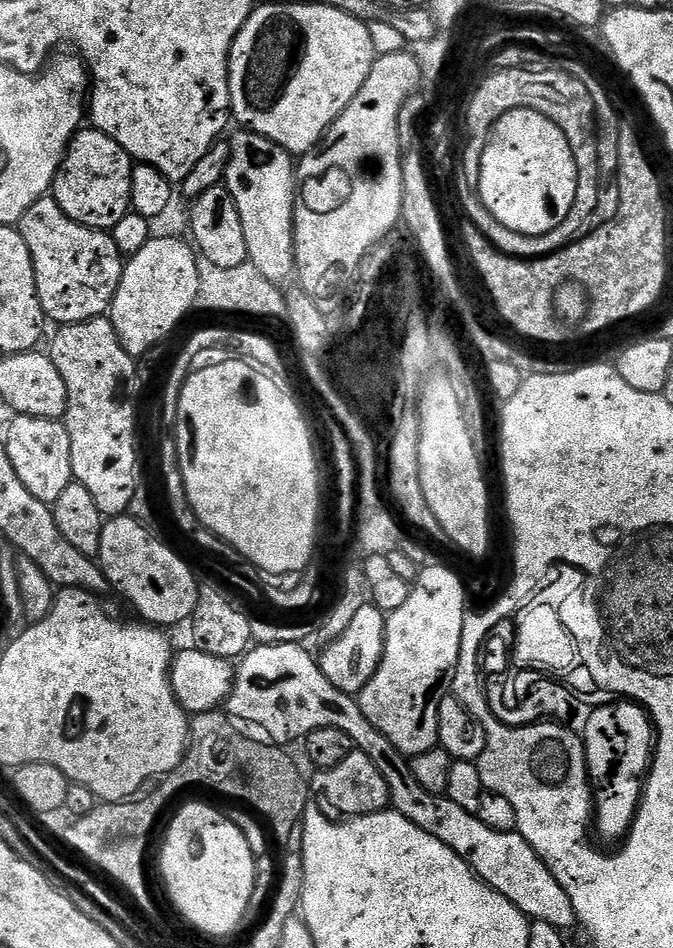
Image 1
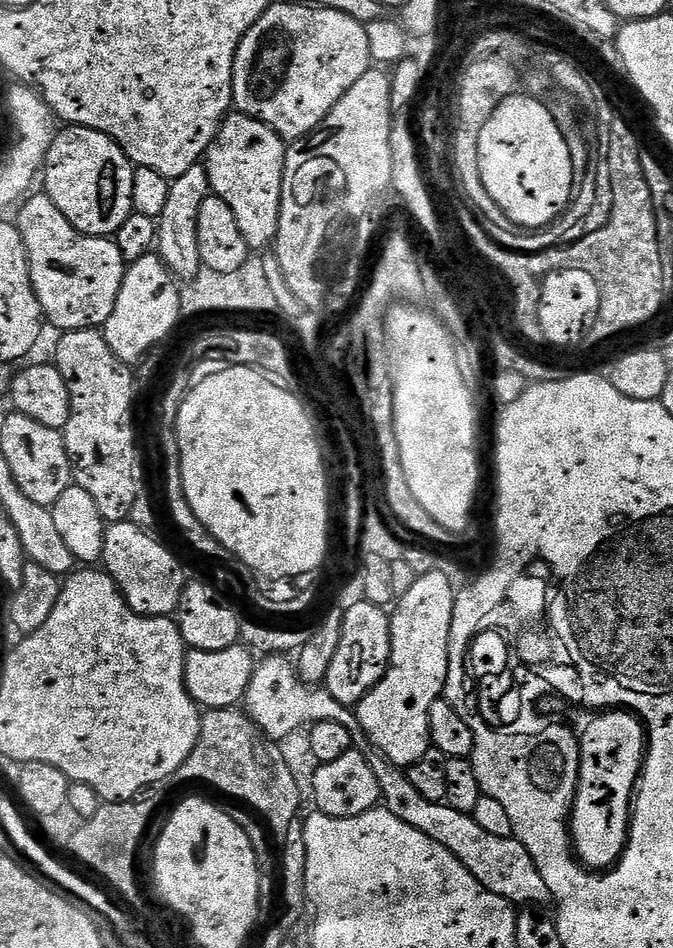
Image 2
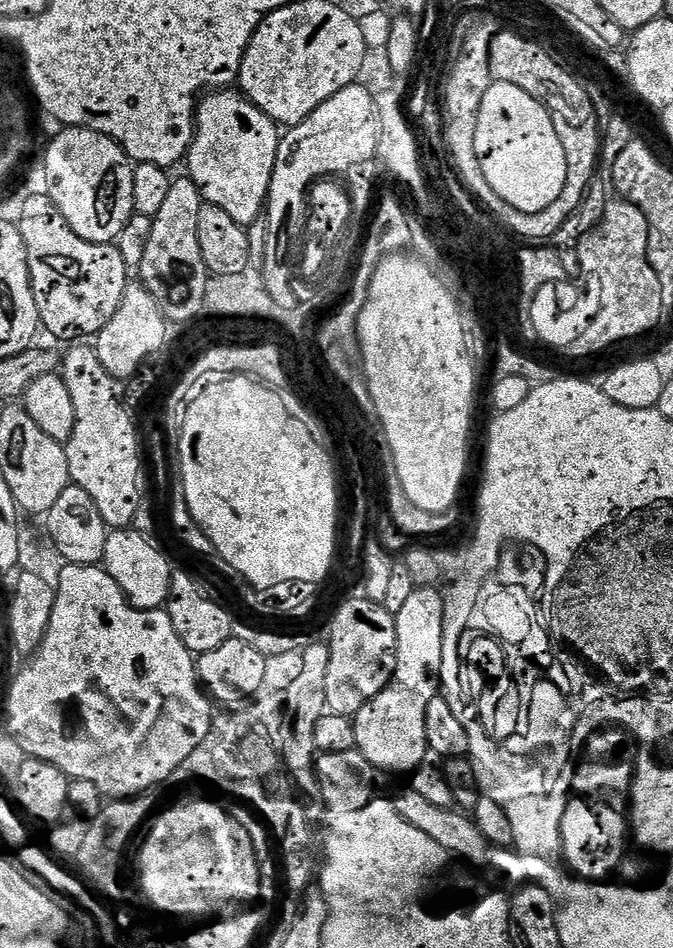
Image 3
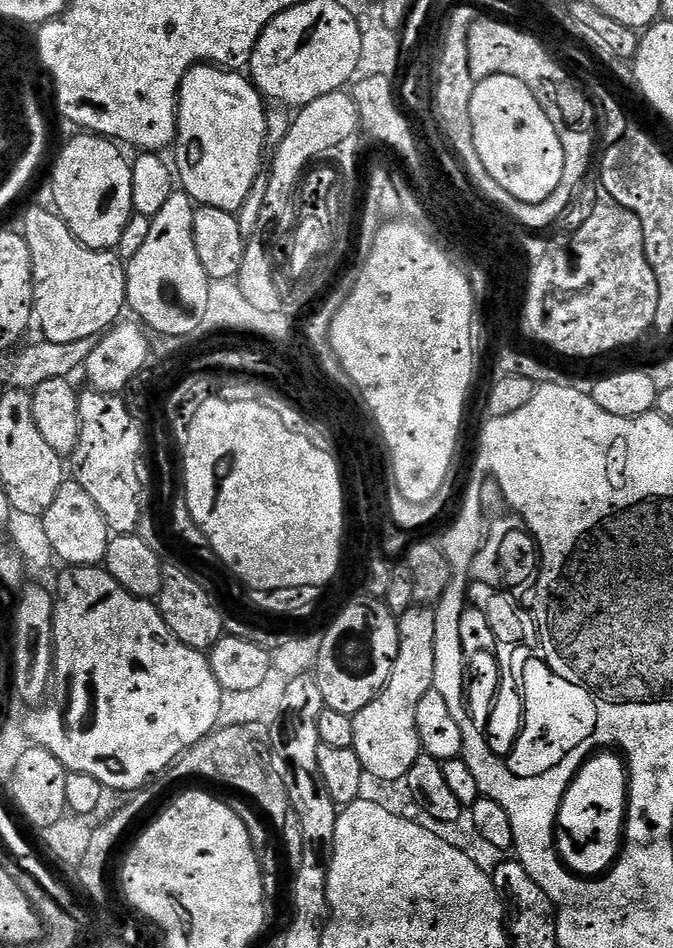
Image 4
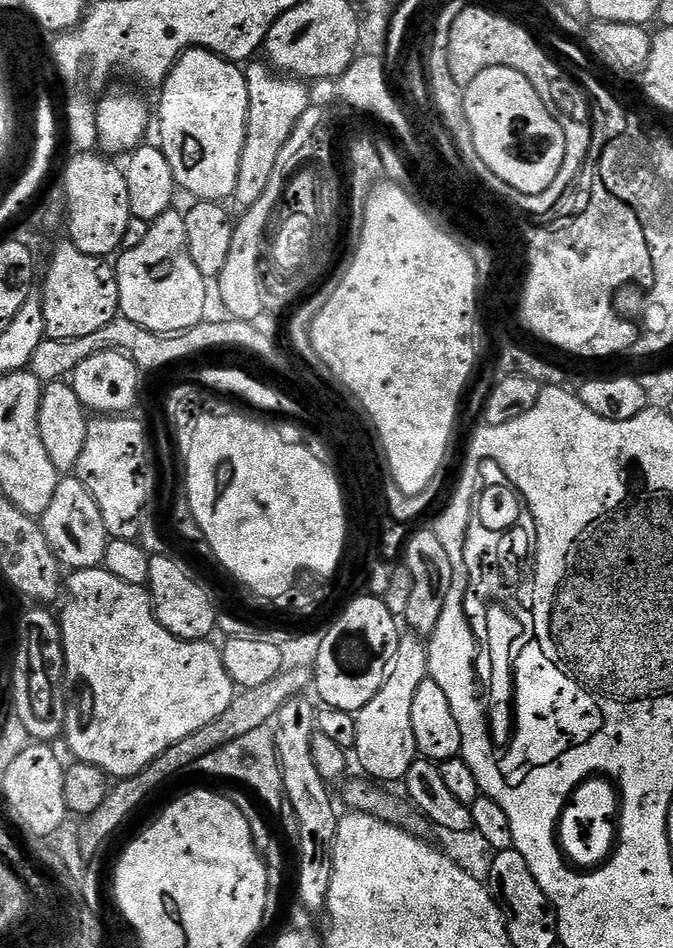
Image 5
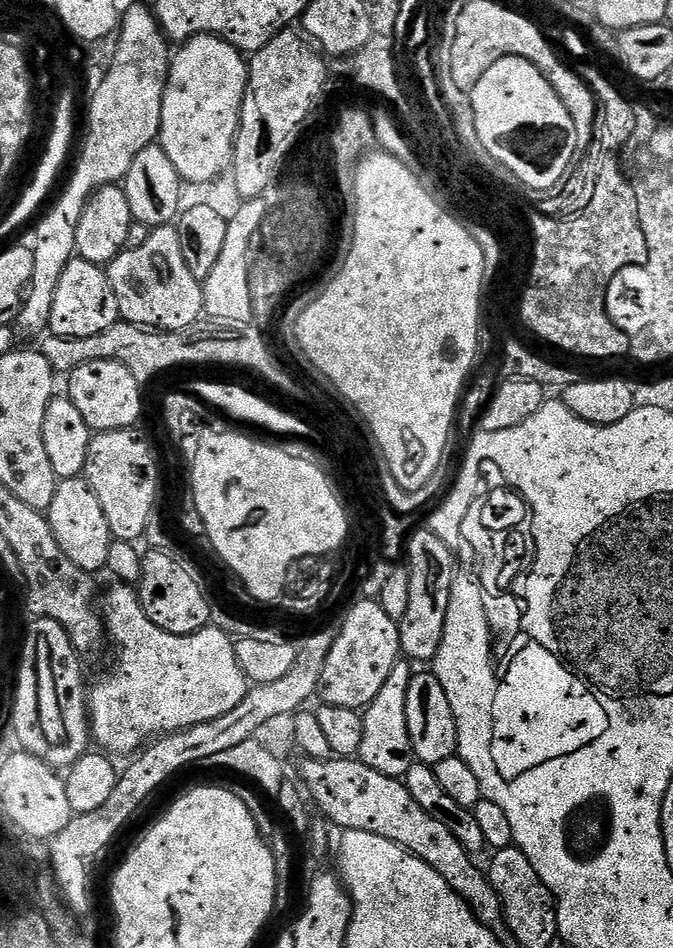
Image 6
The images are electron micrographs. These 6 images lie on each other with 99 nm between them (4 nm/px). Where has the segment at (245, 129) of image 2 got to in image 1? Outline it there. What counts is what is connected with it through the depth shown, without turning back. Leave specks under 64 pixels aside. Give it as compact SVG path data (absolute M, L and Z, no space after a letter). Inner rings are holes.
M247 130L237 131L236 137L230 140L230 162L226 166L223 183L234 198L234 206L238 206L238 214L242 218L242 230L246 237L246 254L248 263L262 273L262 278L270 278L270 282L277 286L283 285L287 276L291 277L296 271L294 250L294 214L298 199L298 185L296 183L296 168L293 153L282 146L262 138L262 134Z

